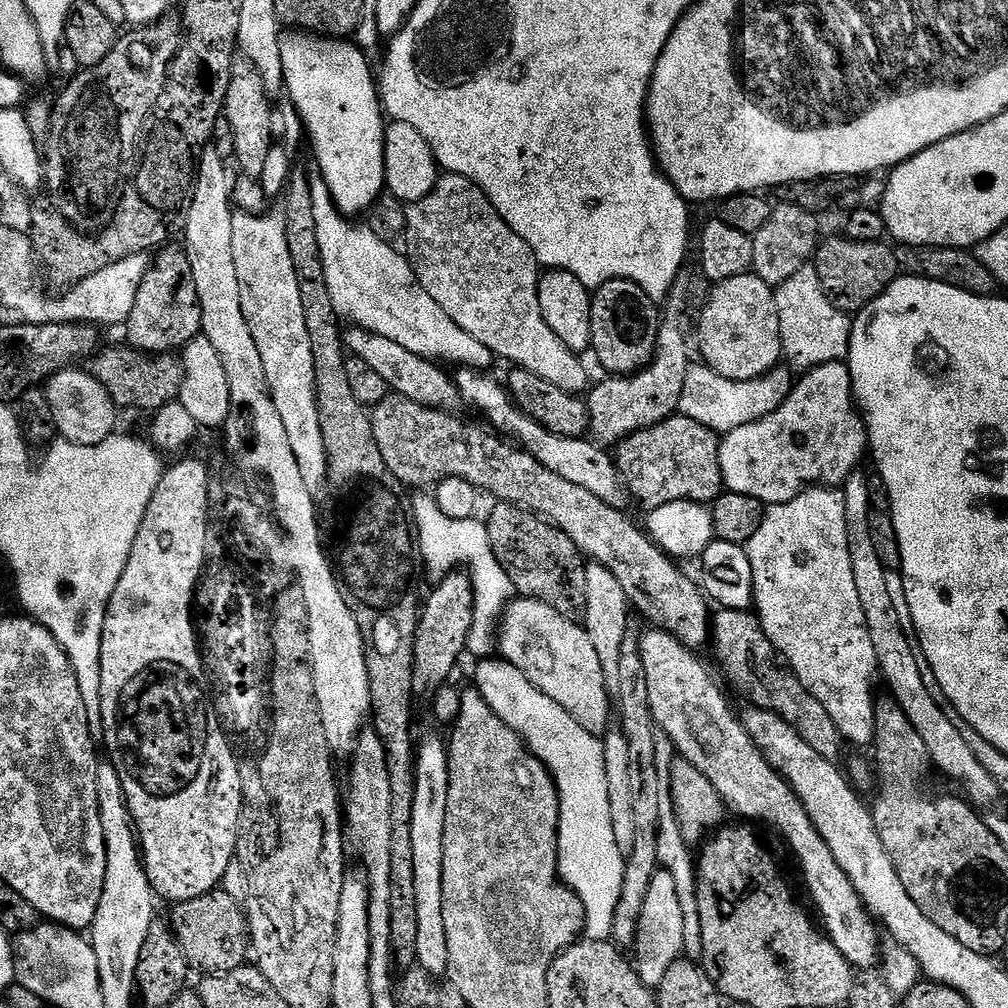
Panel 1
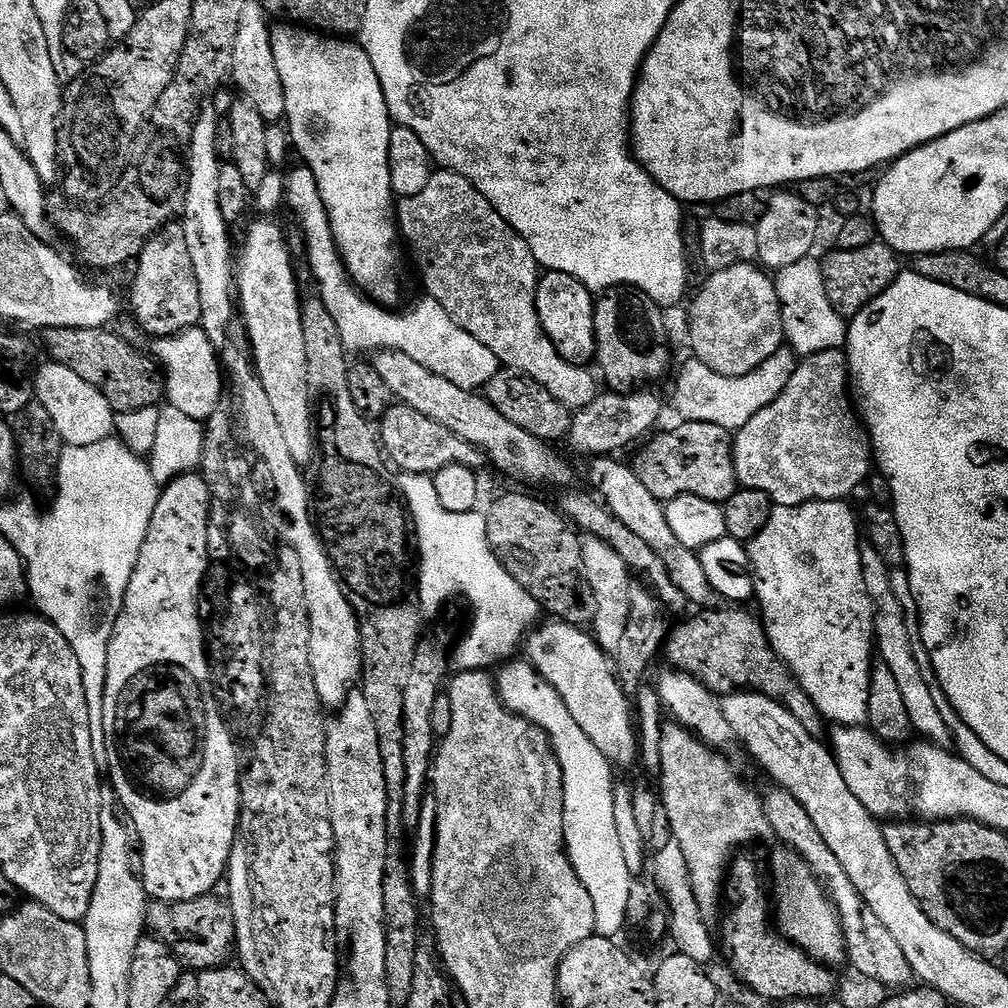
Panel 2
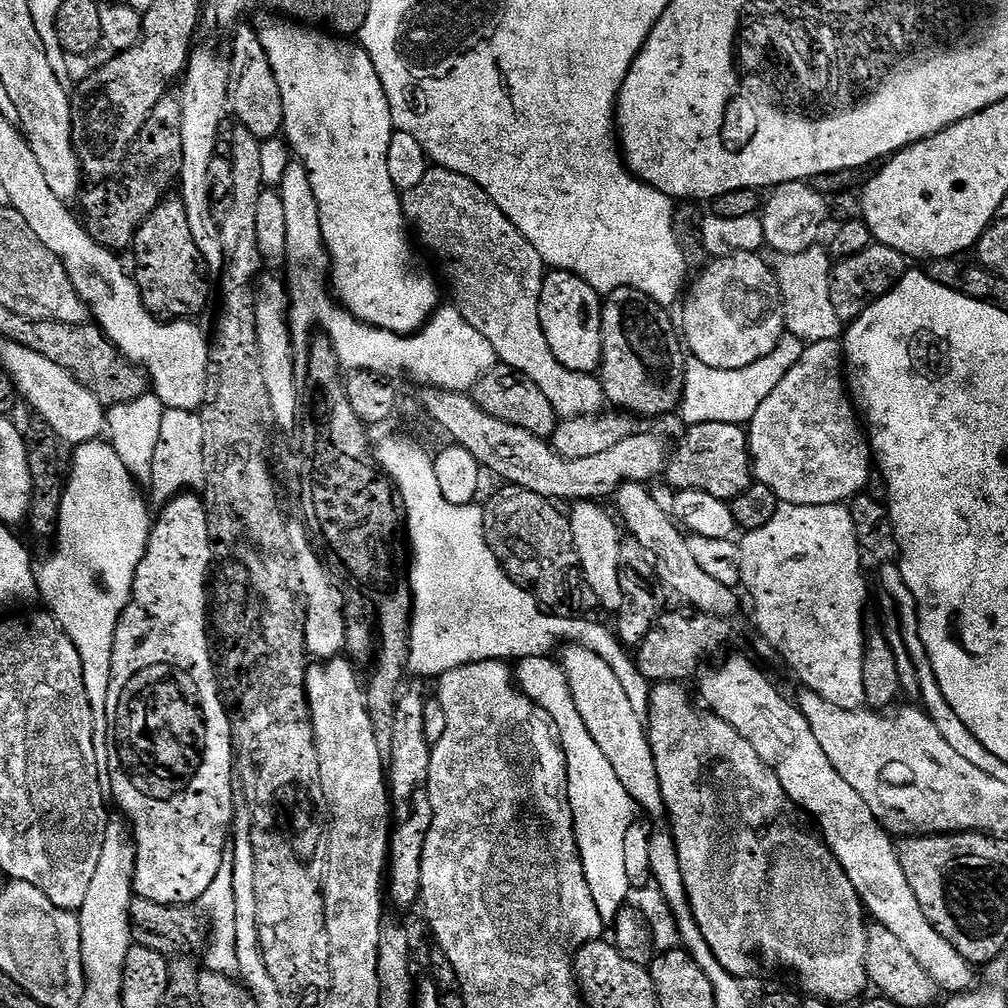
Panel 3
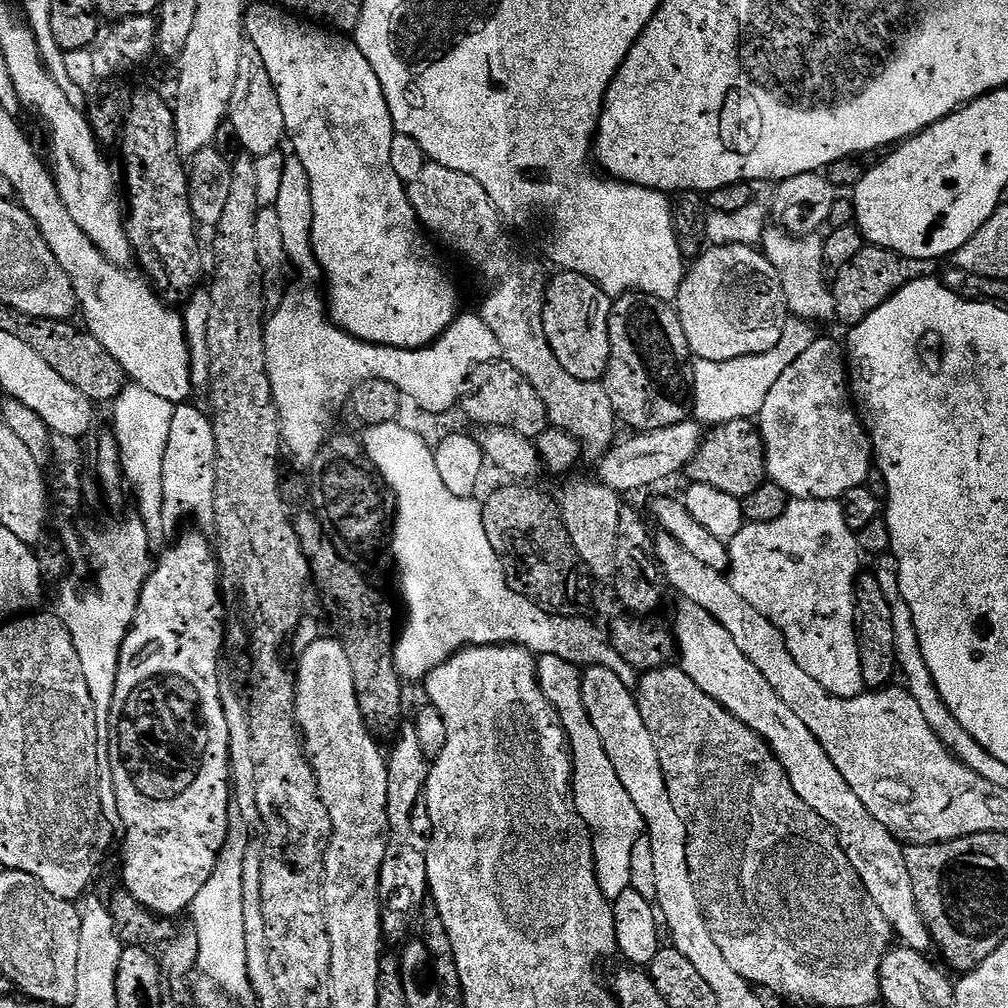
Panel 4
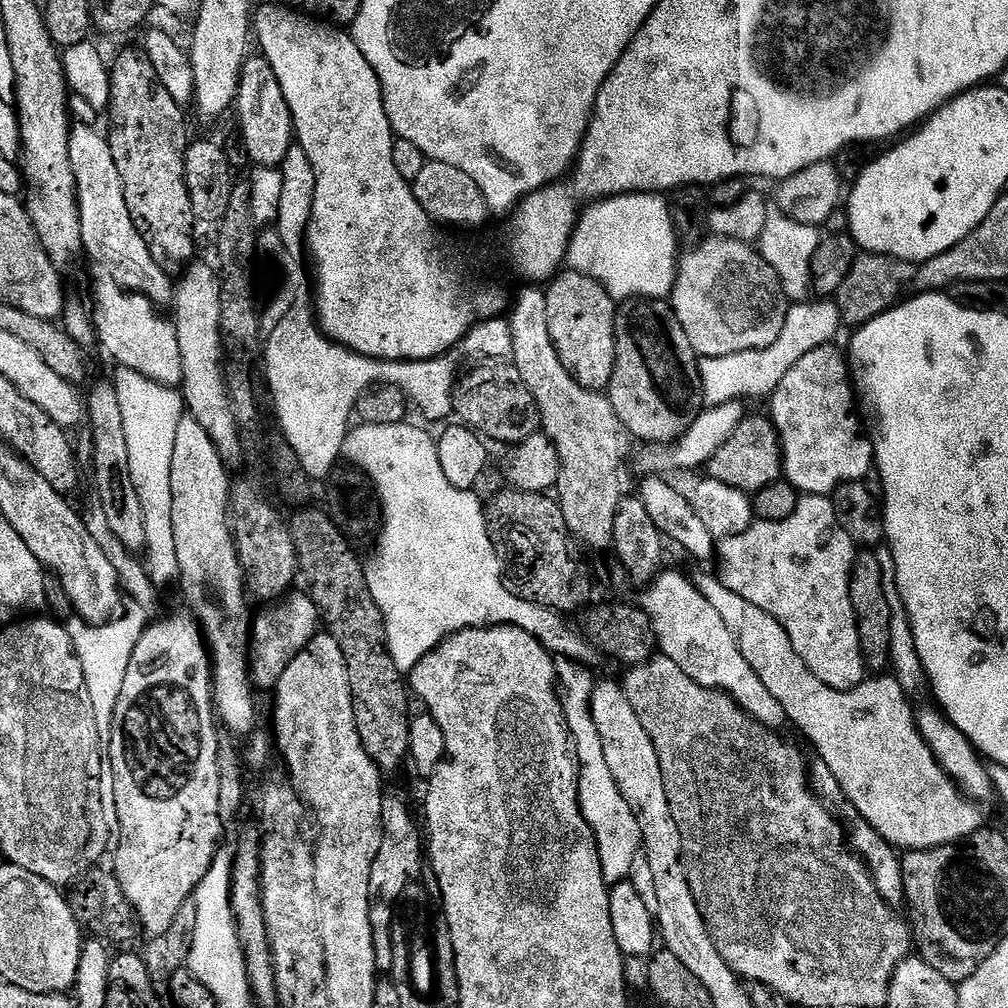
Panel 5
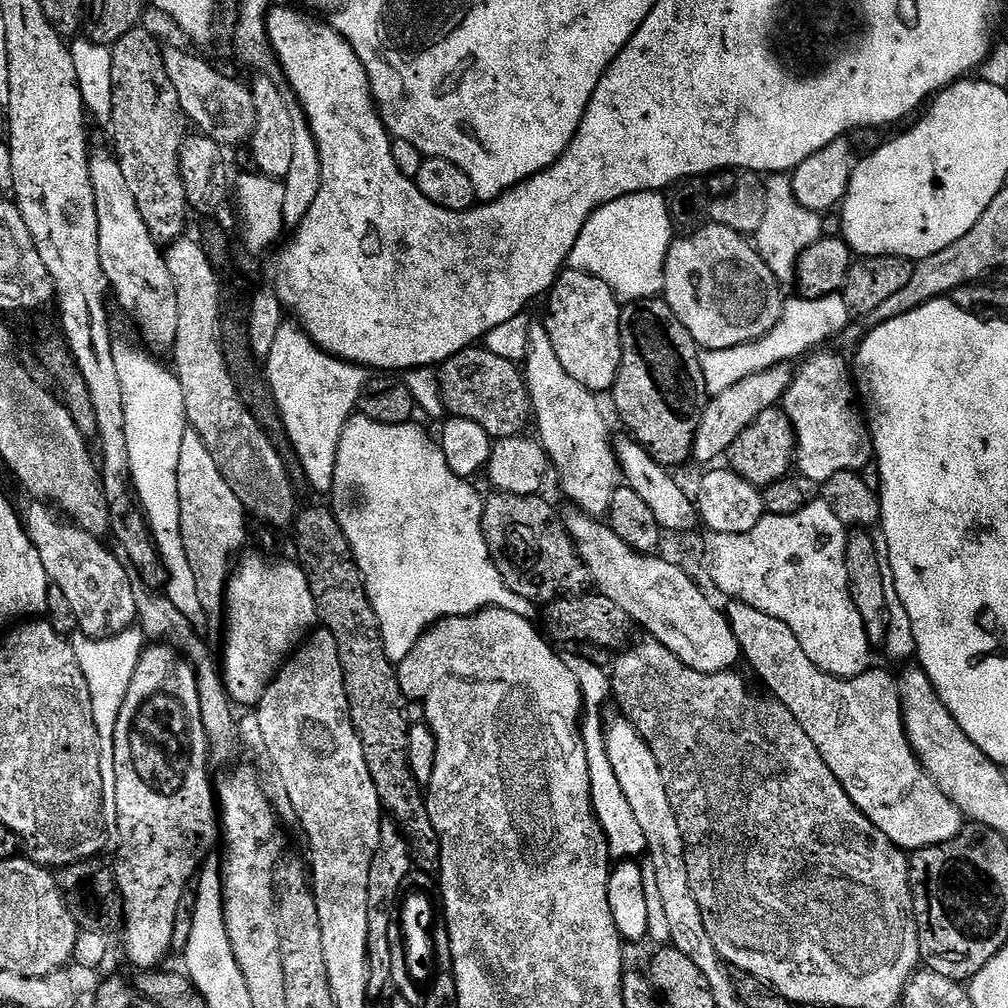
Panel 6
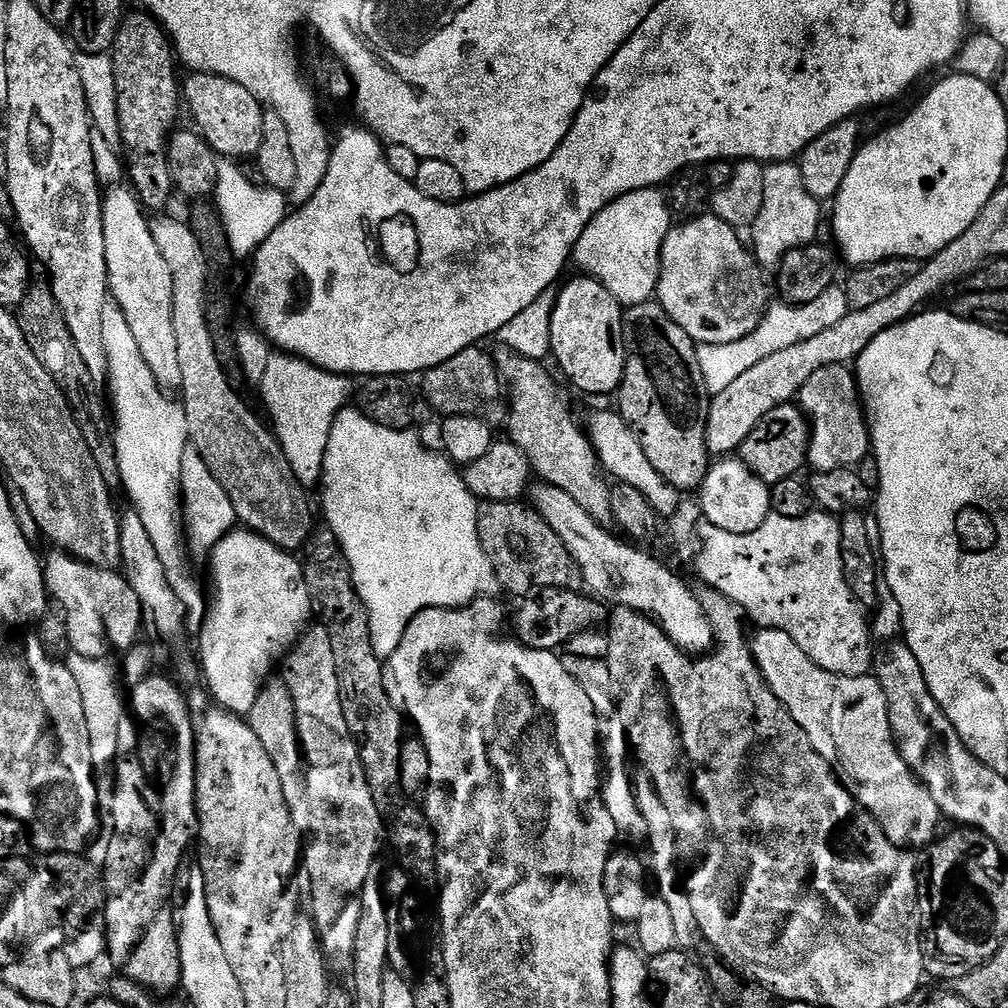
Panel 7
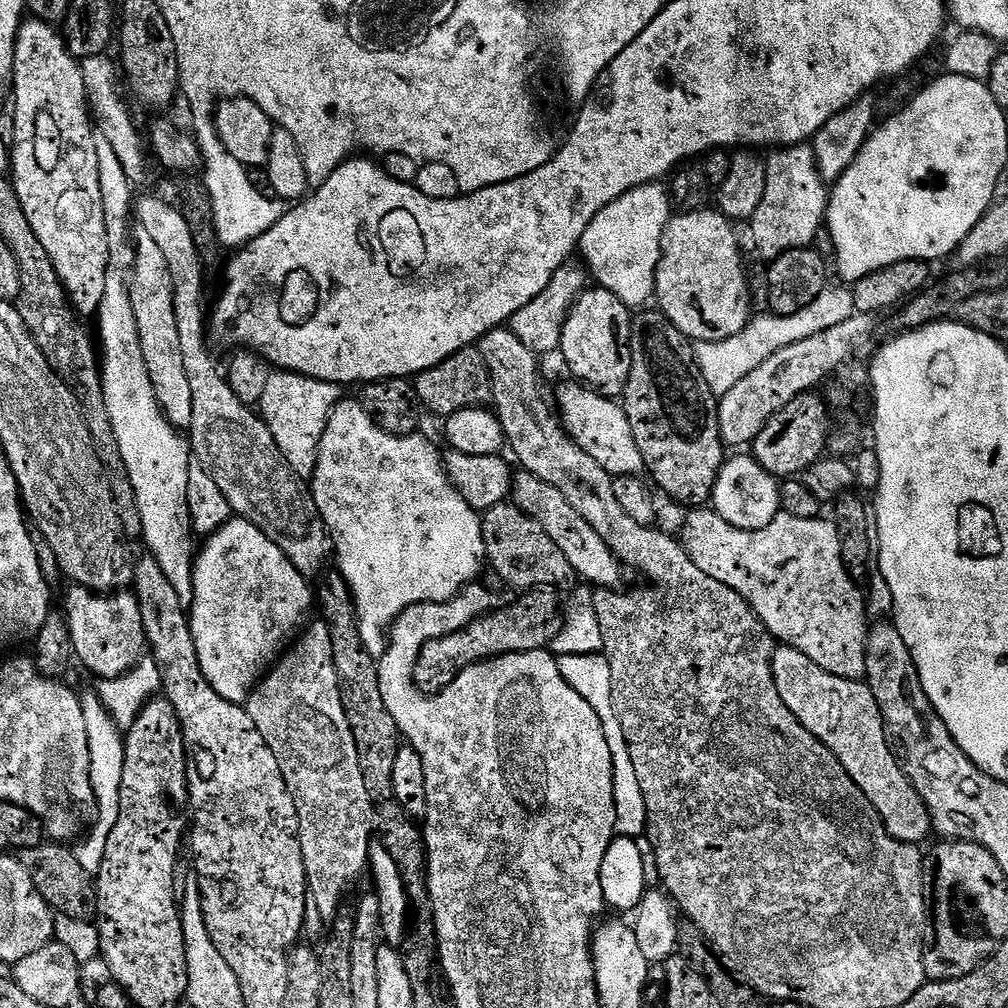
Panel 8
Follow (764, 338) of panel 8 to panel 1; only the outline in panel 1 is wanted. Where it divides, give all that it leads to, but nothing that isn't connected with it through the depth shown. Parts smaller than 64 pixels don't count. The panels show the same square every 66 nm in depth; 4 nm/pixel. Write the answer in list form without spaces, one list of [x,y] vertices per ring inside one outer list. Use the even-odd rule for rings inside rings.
[[[788,366],[771,368],[765,376],[759,376],[753,380],[722,378],[722,374],[718,374],[710,367],[699,367],[689,367],[686,374],[686,386],[682,386],[679,407],[679,411],[685,416],[694,418],[694,422],[702,422],[709,426],[749,424],[778,410],[778,406],[782,406],[782,402],[786,402],[786,398],[790,398],[792,393],[794,372]]]

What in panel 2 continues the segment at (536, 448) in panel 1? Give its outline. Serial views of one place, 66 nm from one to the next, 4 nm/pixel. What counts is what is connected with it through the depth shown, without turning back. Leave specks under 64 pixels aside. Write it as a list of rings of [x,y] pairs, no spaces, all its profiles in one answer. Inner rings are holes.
[[[596,458],[591,461],[592,480],[600,487],[599,495],[603,503],[612,511],[614,518],[622,522],[622,526],[627,526],[634,534],[638,534],[638,538],[642,538],[642,542],[646,542],[646,546],[650,546],[650,550],[654,550],[654,554],[662,558],[670,578],[682,590],[685,601],[692,603],[693,600],[694,603],[700,604],[696,606],[707,605],[704,603],[710,598],[713,599],[714,593],[706,578],[706,570],[702,570],[699,555],[693,549],[682,546],[678,538],[674,538],[674,530],[670,530],[670,522],[666,522],[665,505],[658,498],[654,498],[650,490],[646,490],[635,467],[628,465],[627,468],[616,460],[619,459]]]

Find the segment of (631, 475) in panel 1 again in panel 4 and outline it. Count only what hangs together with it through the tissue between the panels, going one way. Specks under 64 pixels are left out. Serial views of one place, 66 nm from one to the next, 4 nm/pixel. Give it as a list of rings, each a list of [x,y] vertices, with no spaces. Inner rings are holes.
[[[731,420],[725,424],[717,424],[705,435],[699,450],[688,463],[687,479],[693,484],[709,484],[714,490],[722,490],[722,494],[737,496],[741,502],[746,494],[754,494],[758,486],[766,483],[768,467],[764,443],[760,437],[759,427],[752,420]]]

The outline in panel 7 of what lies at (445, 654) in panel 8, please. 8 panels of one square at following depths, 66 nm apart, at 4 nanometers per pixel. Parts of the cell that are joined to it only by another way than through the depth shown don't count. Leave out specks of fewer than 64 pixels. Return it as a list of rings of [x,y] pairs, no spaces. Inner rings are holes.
[[[546,588],[539,593],[538,598],[528,598],[516,612],[516,617],[511,617],[510,628],[514,631],[515,639],[534,650],[556,652],[563,649],[578,634],[591,632],[597,626],[607,621],[610,612],[599,599],[579,592],[565,592],[563,588]]]

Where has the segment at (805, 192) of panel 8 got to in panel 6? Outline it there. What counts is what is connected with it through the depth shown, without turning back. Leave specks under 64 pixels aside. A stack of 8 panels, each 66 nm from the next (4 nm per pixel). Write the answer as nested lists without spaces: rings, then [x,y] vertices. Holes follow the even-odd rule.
[[[772,174],[764,180],[766,186],[766,218],[754,233],[754,247],[757,254],[770,266],[770,274],[781,286],[792,286],[796,282],[796,263],[802,253],[814,242],[822,239],[820,235],[821,213],[806,210],[794,198],[792,178],[788,174]]]

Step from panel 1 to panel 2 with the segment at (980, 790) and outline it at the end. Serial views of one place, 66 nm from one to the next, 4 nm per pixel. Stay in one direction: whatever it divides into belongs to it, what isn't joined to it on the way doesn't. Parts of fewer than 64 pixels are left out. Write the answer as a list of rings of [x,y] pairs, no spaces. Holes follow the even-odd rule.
[[[864,542],[860,546],[862,558],[862,578],[866,582],[866,594],[872,603],[872,626],[874,629],[874,644],[878,649],[879,659],[894,674],[898,681],[898,691],[902,694],[902,703],[906,706],[906,714],[910,714],[910,722],[917,733],[920,732],[925,741],[948,746],[953,743],[950,727],[946,726],[937,703],[934,702],[930,686],[933,681],[922,674],[922,666],[918,666],[916,657],[917,645],[914,643],[913,629],[908,626],[908,619],[902,610],[902,602],[898,602],[898,594],[894,594],[892,585],[892,569],[888,567],[878,550],[871,543]]]

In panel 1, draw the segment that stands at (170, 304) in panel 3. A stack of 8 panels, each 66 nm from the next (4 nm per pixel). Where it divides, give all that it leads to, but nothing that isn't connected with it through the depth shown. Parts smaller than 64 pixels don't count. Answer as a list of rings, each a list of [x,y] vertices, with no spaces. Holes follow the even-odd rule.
[[[161,251],[161,256],[151,261],[148,273],[142,278],[142,286],[138,286],[138,298],[134,298],[134,310],[130,310],[126,325],[127,343],[138,352],[172,354],[183,350],[195,336],[201,335],[198,286],[194,286],[187,251],[179,251]]]

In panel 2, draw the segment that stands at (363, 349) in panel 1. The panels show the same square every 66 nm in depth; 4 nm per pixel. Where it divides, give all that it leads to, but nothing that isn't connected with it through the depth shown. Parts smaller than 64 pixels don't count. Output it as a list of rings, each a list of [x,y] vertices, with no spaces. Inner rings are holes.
[[[381,350],[371,357],[370,363],[379,376],[390,386],[390,394],[399,403],[418,410],[418,414],[426,414],[426,418],[434,418],[446,430],[458,434],[466,442],[484,453],[487,463],[493,464],[500,471],[516,480],[525,480],[528,484],[557,484],[560,490],[573,487],[576,472],[555,452],[555,447],[545,441],[534,438],[522,426],[514,426],[510,418],[502,418],[498,410],[489,402],[487,395],[479,391],[468,391],[454,385],[447,378],[426,370],[422,362],[414,362],[410,354],[402,354],[394,350]]]

